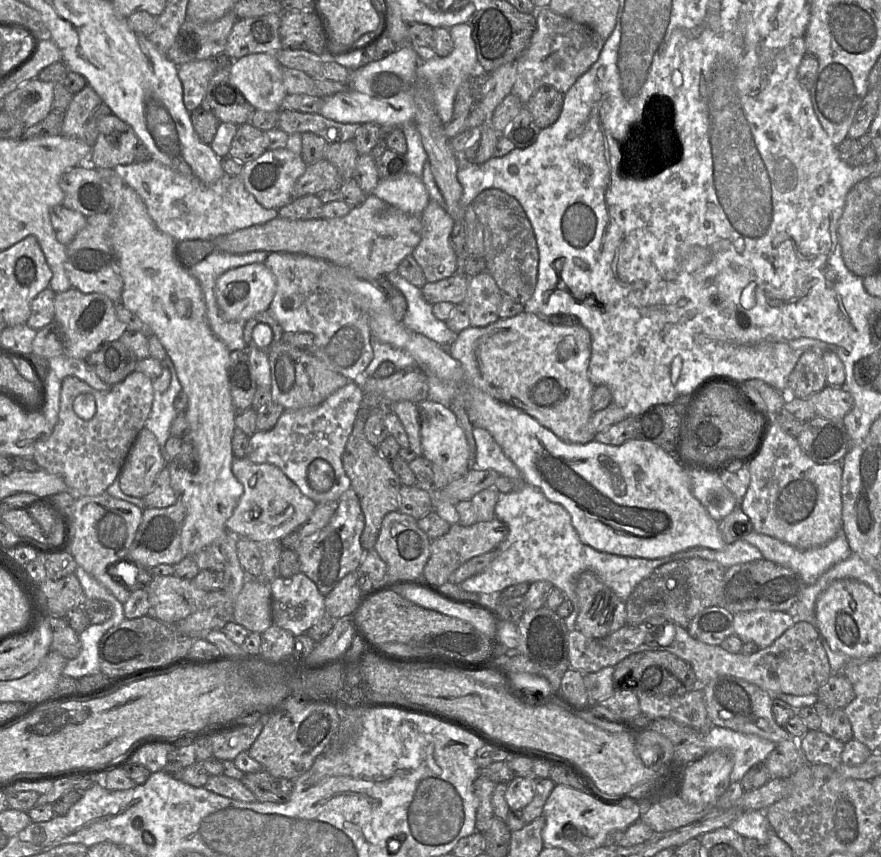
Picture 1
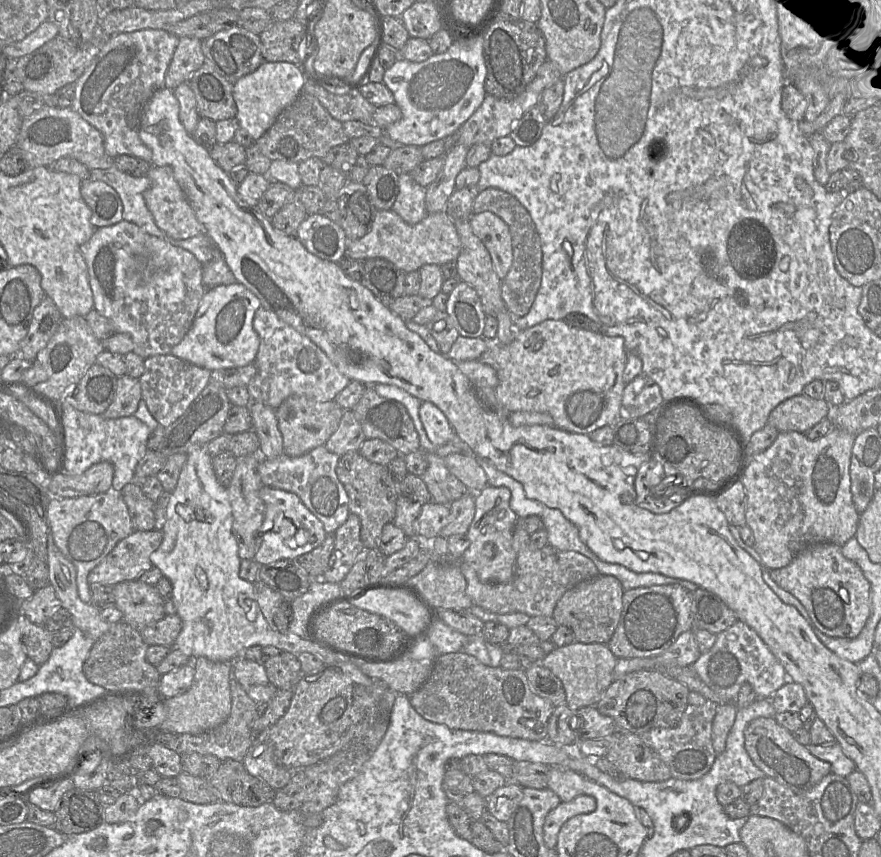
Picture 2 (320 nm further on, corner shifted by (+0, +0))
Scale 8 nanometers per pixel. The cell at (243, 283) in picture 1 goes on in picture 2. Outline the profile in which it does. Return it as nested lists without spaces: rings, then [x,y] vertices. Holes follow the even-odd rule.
[[[239,282],[207,289],[192,326],[181,342],[172,348],[171,355],[211,372],[253,363],[260,344],[253,319],[260,306],[259,299]]]

